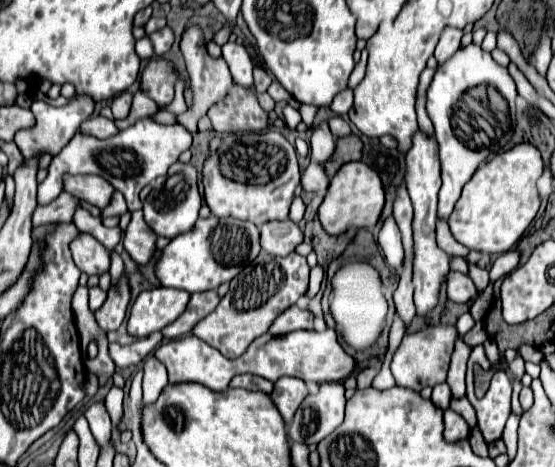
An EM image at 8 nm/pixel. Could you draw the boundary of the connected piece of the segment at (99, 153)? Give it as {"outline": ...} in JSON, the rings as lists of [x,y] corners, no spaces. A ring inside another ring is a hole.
{"outline":[[[143,118],[135,126],[123,130],[121,134],[107,138],[107,140],[99,140],[89,134],[75,134],[71,138],[71,142],[61,150],[61,154],[57,154],[57,158],[51,160],[47,178],[39,184],[37,204],[47,206],[61,192],[65,192],[65,176],[67,174],[71,174],[71,176],[97,174],[97,176],[103,176],[105,180],[109,180],[125,196],[131,212],[141,210],[139,192],[143,190],[143,186],[153,182],[157,176],[163,176],[167,172],[167,168],[173,162],[177,162],[181,152],[191,148],[191,140],[193,140],[193,136],[185,126],[181,126],[181,124],[163,126],[163,124],[153,122],[151,118]]]}

